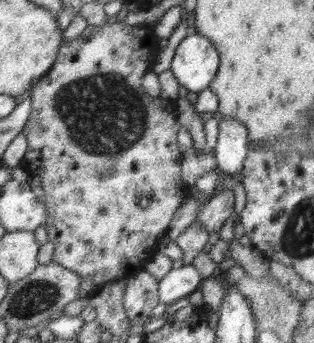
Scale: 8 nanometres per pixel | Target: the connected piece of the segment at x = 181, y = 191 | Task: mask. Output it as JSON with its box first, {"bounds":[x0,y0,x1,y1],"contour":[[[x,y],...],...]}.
{"bounds":[18,22,190,298],"contour":[[[125,22],[88,26],[80,36],[74,40],[63,41],[57,54],[53,67],[42,76],[40,80],[31,86],[27,92],[30,99],[32,112],[24,124],[22,134],[26,135],[27,149],[18,164],[29,175],[42,178],[42,188],[45,192],[46,230],[49,242],[54,246],[52,262],[62,268],[66,268],[82,279],[81,298],[96,294],[104,284],[118,278],[129,278],[132,274],[144,270],[151,259],[158,252],[158,242],[164,238],[174,213],[180,205],[190,196],[189,186],[182,181],[182,153],[177,143],[177,134],[182,127],[178,123],[177,103],[170,99],[161,99],[146,94],[142,86],[142,79],[146,73],[152,70],[152,66],[159,54],[158,42],[160,38],[155,36],[153,27],[146,25],[129,26]]]}

